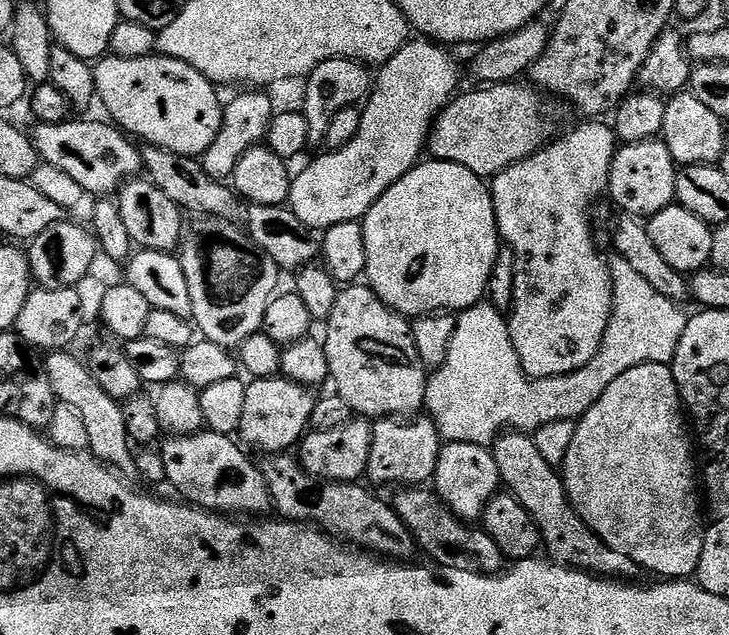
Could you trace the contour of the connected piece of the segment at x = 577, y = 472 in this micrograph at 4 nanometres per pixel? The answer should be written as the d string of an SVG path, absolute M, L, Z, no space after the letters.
M643 364L626 370L622 378L614 378L614 382L606 386L606 394L575 421L573 441L562 463L564 489L581 519L607 547L626 555L637 569L653 572L656 578L688 580L695 577L702 558L706 516L698 487L698 464L692 461L692 444L694 448L686 423L686 409L671 367Z

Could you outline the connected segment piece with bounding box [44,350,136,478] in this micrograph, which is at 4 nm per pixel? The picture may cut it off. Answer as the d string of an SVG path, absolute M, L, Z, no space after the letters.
M57 350L45 357L45 368L50 386L59 403L77 407L85 423L88 450L101 463L112 467L126 478L136 476L136 460L131 440L128 439L123 405L107 394L90 374L87 365L68 350Z

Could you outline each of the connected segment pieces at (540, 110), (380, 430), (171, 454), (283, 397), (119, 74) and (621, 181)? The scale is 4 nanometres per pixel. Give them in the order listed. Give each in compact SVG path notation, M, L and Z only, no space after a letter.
M509 82L476 86L473 92L461 91L459 95L449 100L447 106L436 117L432 130L428 134L426 148L431 159L454 162L458 166L466 166L466 170L482 178L491 178L512 164L522 162L527 156L533 156L539 148L544 147L549 138L557 135L558 129L554 121L544 117L551 114L551 106L540 101L541 93L535 87L525 84Z
M427 415L415 418L380 418L372 424L370 442L370 462L367 479L376 484L396 484L395 486L424 486L436 475L438 458L442 447L442 437L436 423Z
M199 430L172 434L167 439L158 448L166 466L166 481L184 495L181 497L185 501L221 514L236 514L239 508L249 508L252 514L269 511L272 496L268 493L261 465L244 456L245 449L232 436Z
M285 378L253 379L251 383L246 387L246 406L242 409L239 439L249 449L257 448L263 454L282 454L295 449L310 428L310 414L316 405L313 393L303 384L295 384Z
M108 54L95 61L94 71L98 100L112 115L111 123L129 137L179 156L200 158L218 135L224 104L216 93L217 85L194 70L194 66L159 54L140 58Z
M663 139L639 140L632 144L624 142L617 147L616 157L612 160L606 192L607 195L612 195L612 200L621 208L619 210L621 213L637 218L647 218L658 214L658 210L662 210L675 201L677 171L676 159L672 157L668 147L664 145Z

